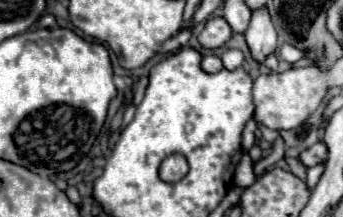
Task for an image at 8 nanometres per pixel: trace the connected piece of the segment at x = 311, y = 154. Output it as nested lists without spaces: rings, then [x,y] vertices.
[[[317,142],[313,148],[305,150],[301,154],[301,162],[307,164],[307,166],[315,166],[315,164],[321,164],[327,160],[327,148],[325,148],[325,142]]]

